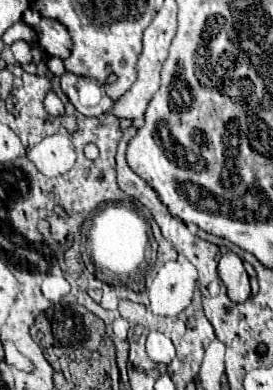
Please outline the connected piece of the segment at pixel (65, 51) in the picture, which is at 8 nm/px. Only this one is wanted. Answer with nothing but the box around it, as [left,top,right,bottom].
[39,17,71,59]

